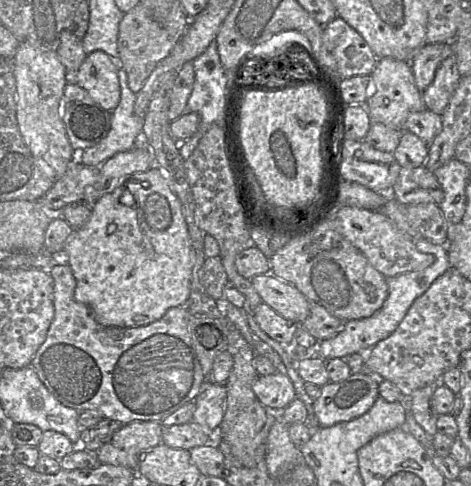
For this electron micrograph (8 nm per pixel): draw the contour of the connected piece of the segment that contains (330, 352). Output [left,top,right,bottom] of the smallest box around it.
[318,238,450,359]

